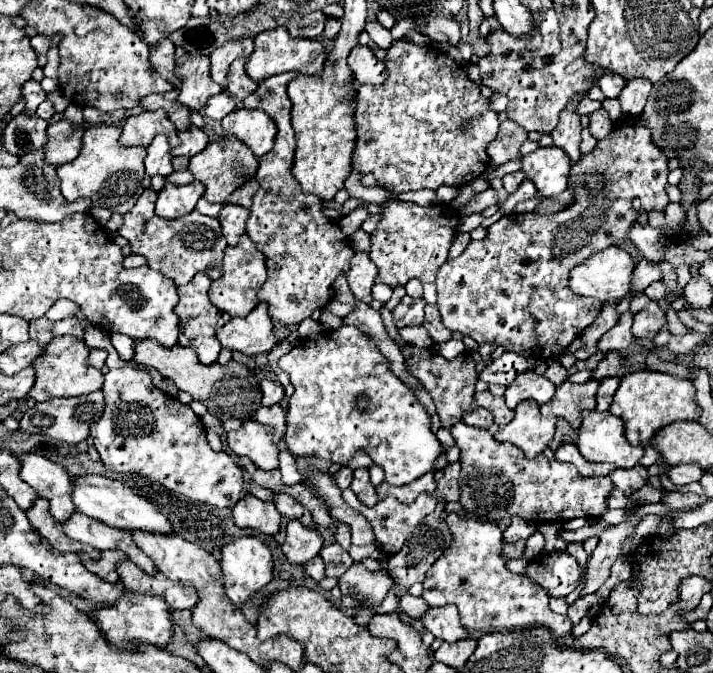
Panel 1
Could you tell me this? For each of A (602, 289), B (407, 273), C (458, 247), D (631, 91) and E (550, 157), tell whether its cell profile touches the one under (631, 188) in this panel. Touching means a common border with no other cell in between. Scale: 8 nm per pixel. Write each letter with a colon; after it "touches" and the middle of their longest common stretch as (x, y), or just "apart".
A: touches (578, 264)
B: touches (438, 269)
C: touches (462, 251)
D: touches (631, 117)
E: touches (568, 173)

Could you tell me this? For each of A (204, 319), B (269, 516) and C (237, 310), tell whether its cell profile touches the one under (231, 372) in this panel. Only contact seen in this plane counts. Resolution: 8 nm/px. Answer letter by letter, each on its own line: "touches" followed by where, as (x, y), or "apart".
A: touches (196, 354)
B: apart
C: apart

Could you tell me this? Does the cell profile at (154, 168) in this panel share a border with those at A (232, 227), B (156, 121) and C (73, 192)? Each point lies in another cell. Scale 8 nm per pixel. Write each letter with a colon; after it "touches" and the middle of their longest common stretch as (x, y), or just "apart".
A: apart
B: touches (166, 138)
C: touches (144, 159)

